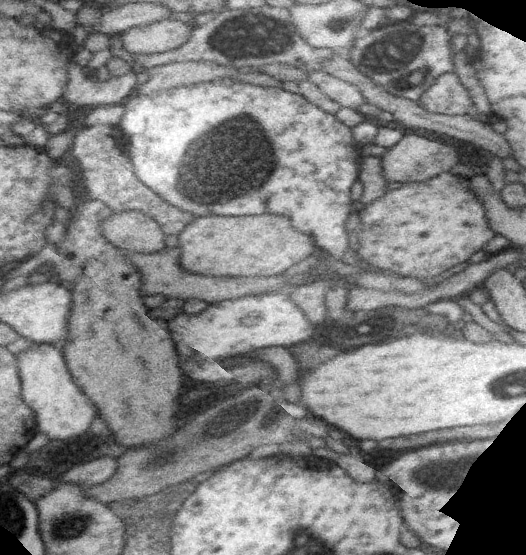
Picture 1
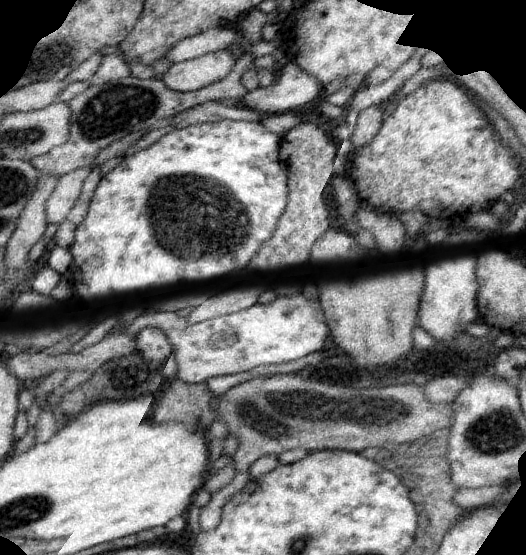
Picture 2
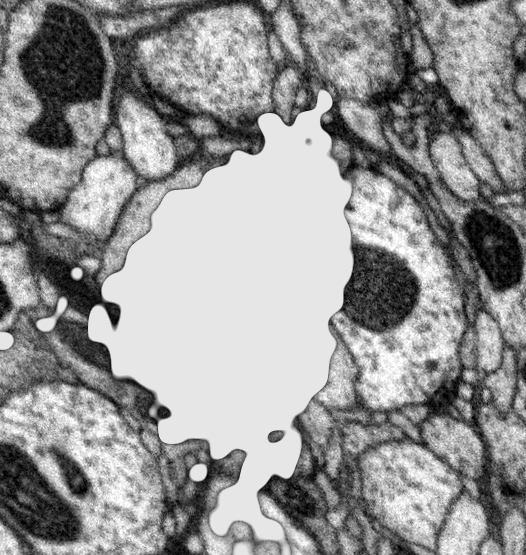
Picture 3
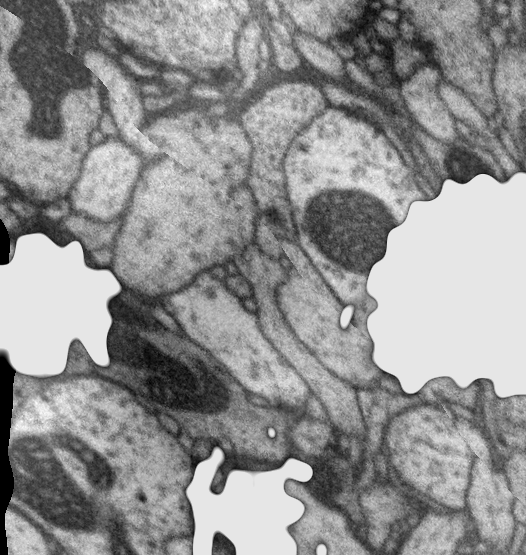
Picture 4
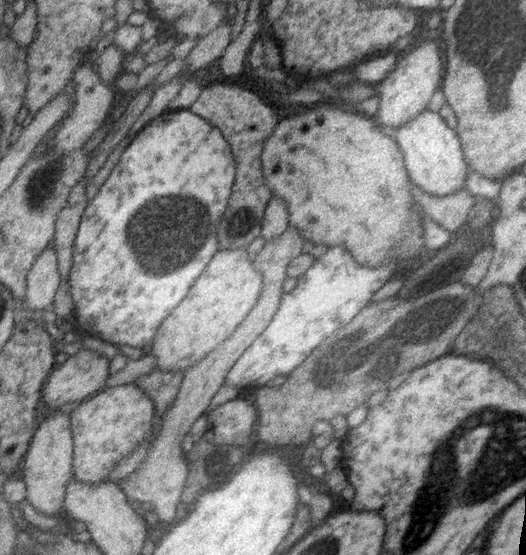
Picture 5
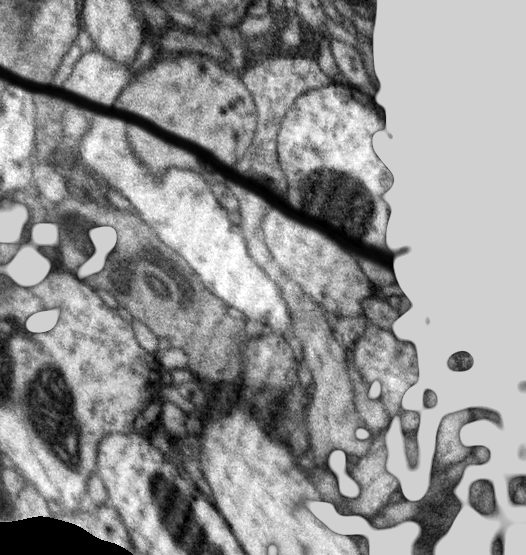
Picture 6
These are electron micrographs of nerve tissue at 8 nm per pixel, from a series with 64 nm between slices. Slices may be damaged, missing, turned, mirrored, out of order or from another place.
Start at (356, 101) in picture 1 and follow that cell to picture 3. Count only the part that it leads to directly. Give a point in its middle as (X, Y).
(489, 350)

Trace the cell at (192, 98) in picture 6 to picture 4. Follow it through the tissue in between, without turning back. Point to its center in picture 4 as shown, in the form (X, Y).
(196, 210)

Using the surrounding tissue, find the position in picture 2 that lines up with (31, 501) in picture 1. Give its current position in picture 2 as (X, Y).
(517, 388)

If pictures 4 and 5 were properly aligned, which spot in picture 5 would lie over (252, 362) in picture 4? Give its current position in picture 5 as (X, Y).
(290, 341)

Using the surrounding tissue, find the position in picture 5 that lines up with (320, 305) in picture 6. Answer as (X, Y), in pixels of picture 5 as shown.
(191, 368)

